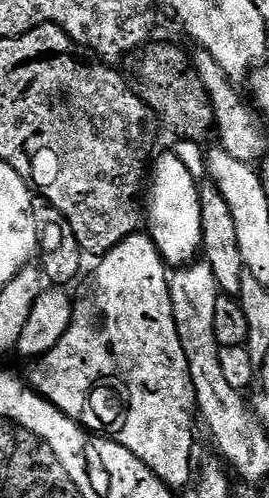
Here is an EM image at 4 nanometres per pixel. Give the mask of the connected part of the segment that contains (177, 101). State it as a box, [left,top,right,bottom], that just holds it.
[121,41,216,143]

